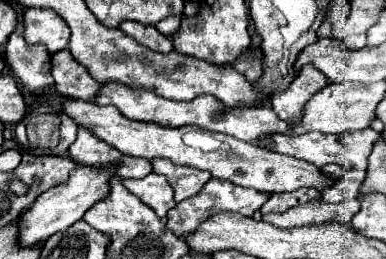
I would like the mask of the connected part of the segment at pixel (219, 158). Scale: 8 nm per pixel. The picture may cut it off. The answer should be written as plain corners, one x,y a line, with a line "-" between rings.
69,99
63,105
63,111
73,117
75,123
89,127
99,139
113,145
125,155
137,155
145,159
153,157
165,157
177,165
189,165
195,169
209,171
217,179
231,181
241,187
251,187
263,193
283,193
283,191
295,191
301,187
317,187
325,189
333,181
323,177
317,167
311,163
291,159
289,155
281,155
275,151
265,151
263,147
257,147
253,143
237,141
231,135
221,135
213,131
205,131
199,127
157,127
157,123
137,123
133,119
127,119
117,111
117,107
97,107
95,103
81,101
81,99

